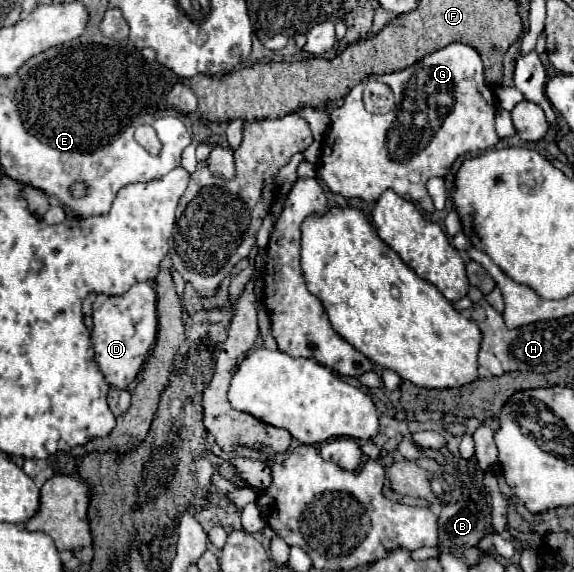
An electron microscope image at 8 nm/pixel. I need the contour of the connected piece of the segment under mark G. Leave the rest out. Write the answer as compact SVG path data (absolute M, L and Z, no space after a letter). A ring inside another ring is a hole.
M450 43L426 55L422 61L408 69L368 77L386 83L394 91L396 107L386 115L372 115L362 105L364 83L358 83L346 97L342 107L330 113L330 129L322 141L322 155L318 175L330 187L330 191L344 195L346 199L362 199L376 203L386 189L394 189L400 197L418 203L424 211L434 211L426 183L430 177L444 177L452 163L468 151L484 151L494 147L500 137L496 135L496 99L494 91L484 81L484 67L480 53L466 43Z

